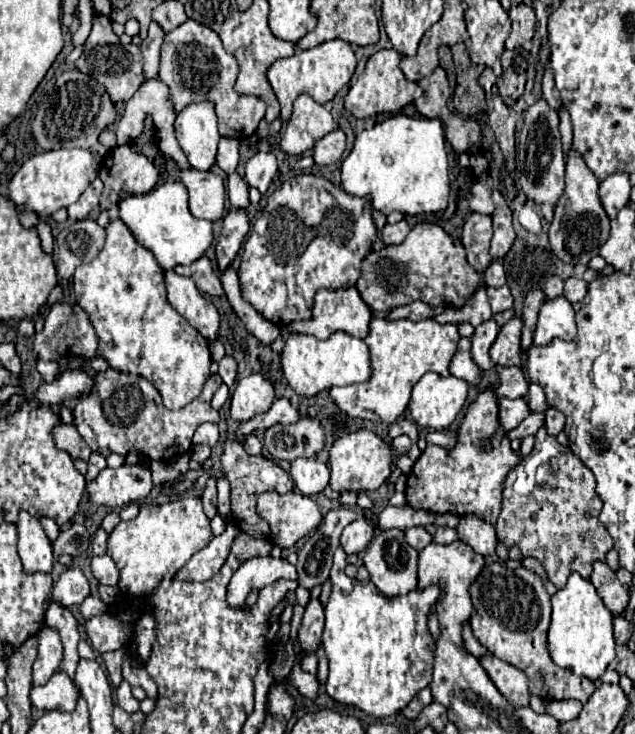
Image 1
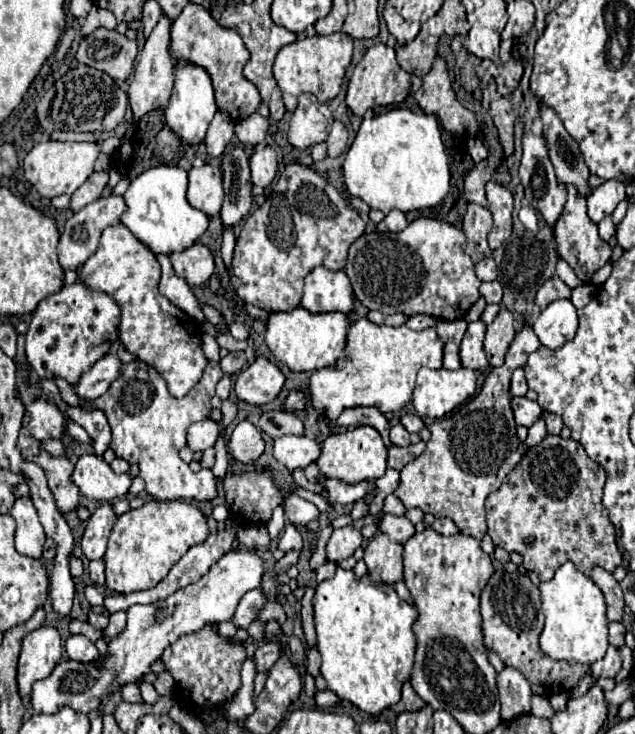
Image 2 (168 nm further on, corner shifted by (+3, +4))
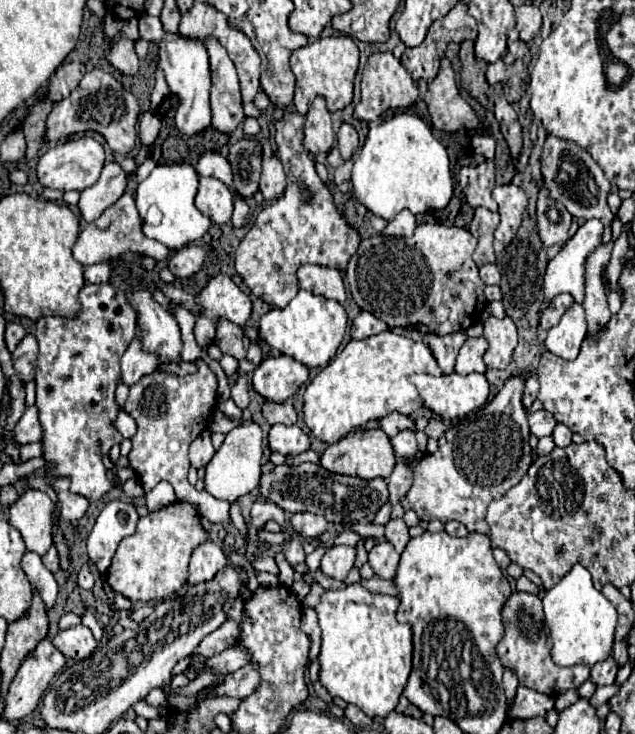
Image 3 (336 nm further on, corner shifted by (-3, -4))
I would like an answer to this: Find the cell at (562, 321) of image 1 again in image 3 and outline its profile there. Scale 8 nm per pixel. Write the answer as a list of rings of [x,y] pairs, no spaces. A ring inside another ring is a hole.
[[[574,303],[564,313],[560,323],[548,331],[546,349],[562,359],[576,359],[584,337],[586,337],[586,317],[582,305]]]

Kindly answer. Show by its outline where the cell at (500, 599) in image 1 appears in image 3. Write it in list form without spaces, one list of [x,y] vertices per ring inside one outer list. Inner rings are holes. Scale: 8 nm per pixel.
[[[520,591],[512,593],[512,597],[506,601],[502,609],[502,617],[504,617],[506,635],[498,643],[496,653],[500,663],[518,675],[520,685],[546,693],[550,697],[556,697],[568,689],[578,689],[590,677],[590,667],[586,665],[578,665],[578,669],[564,669],[554,665],[550,657],[550,647],[552,647],[550,633],[548,633],[548,627],[544,627],[542,601],[538,595],[520,593]]]

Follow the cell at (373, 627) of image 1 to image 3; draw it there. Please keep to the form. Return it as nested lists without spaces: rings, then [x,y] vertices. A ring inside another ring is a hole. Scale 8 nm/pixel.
[[[354,583],[342,591],[326,591],[314,609],[322,629],[320,683],[332,697],[342,697],[370,717],[392,713],[412,669],[412,631],[396,621],[398,597],[374,595]]]

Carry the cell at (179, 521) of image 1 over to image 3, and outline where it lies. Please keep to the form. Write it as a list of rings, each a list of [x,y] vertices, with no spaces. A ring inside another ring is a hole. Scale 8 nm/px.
[[[176,501],[160,511],[140,517],[136,533],[122,539],[108,567],[106,581],[114,593],[122,593],[132,603],[162,601],[180,591],[188,581],[188,561],[192,551],[206,541],[206,531],[200,525],[198,513],[190,503]]]

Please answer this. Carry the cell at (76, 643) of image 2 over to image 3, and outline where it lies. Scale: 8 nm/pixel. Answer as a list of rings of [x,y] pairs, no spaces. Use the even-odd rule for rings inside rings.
[[[82,623],[74,625],[70,629],[58,631],[50,641],[66,659],[74,659],[74,661],[86,659],[96,649],[96,639],[94,639],[92,631]]]

